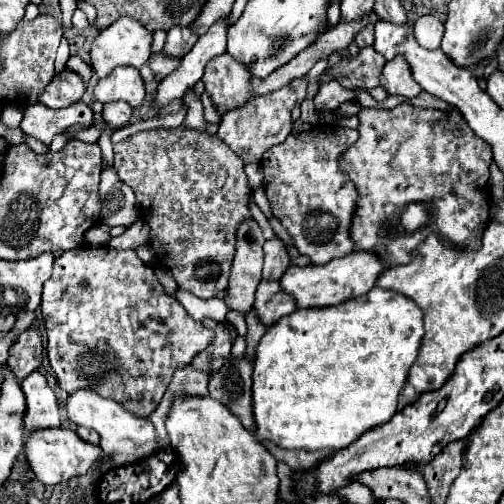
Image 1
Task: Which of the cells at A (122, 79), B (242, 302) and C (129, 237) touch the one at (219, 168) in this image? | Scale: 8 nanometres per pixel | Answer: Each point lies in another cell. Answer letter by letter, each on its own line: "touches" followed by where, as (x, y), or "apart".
A: apart
B: touches (235, 252)
C: touches (148, 228)

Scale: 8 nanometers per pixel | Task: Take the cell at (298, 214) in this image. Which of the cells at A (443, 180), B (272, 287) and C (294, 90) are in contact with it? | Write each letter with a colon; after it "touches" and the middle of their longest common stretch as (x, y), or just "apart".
A: touches (354, 188)
B: apart
C: touches (274, 145)

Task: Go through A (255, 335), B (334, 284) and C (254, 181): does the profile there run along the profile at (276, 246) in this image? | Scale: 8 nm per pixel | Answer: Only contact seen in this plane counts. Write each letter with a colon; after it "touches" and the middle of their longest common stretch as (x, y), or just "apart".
A: apart
B: touches (283, 274)
C: apart

